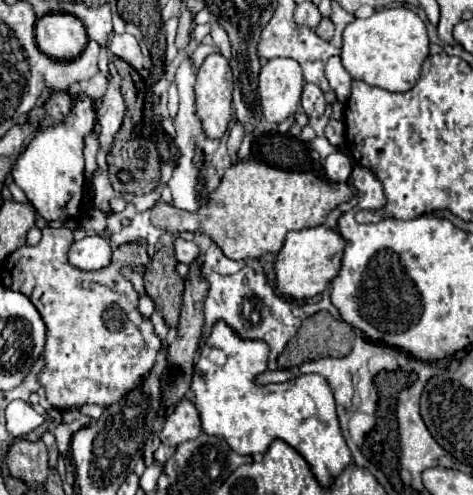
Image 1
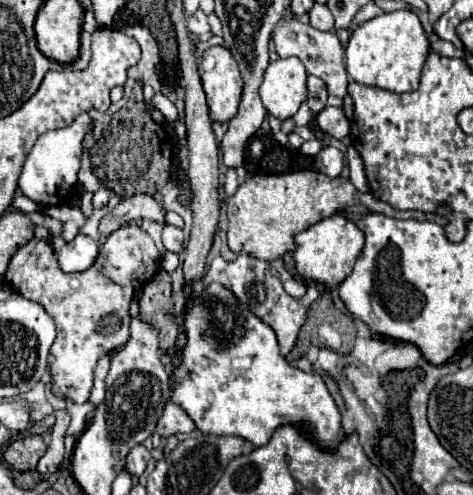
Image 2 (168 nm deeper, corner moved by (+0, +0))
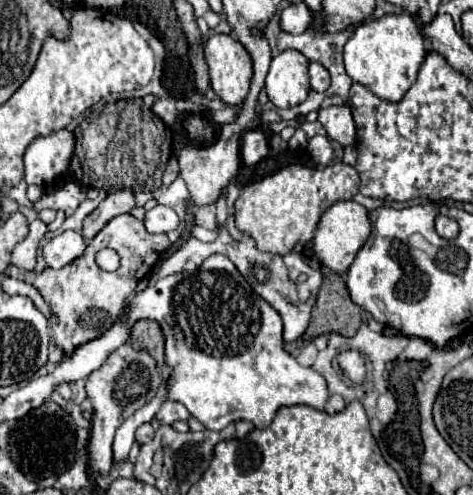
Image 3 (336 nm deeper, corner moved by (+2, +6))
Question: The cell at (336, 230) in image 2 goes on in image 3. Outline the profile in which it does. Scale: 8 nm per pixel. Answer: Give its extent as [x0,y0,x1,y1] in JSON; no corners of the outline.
[312,200,372,274]

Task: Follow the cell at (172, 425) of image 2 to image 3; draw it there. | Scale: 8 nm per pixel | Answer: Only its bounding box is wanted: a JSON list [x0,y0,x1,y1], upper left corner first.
[156,402,190,424]

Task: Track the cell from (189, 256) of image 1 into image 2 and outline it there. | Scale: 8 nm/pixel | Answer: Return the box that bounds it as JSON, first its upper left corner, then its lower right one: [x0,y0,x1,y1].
[162,224,184,252]

